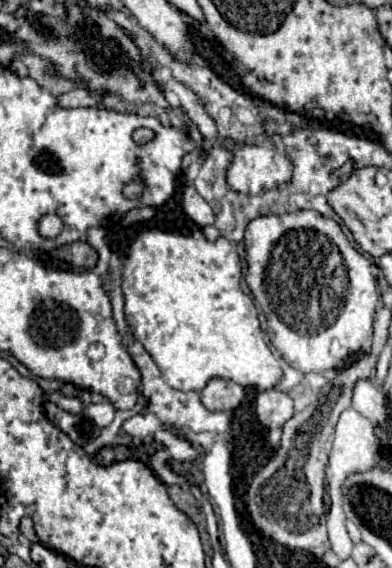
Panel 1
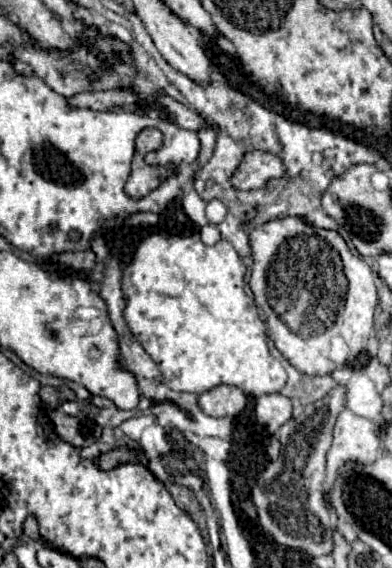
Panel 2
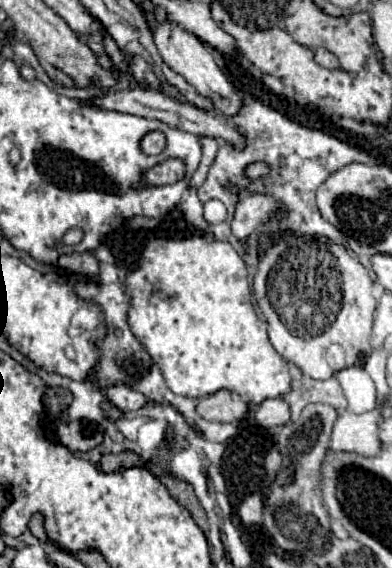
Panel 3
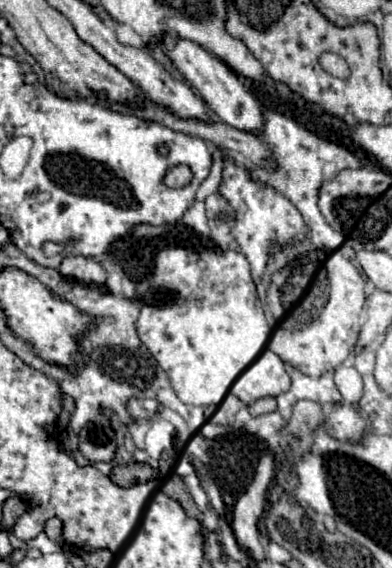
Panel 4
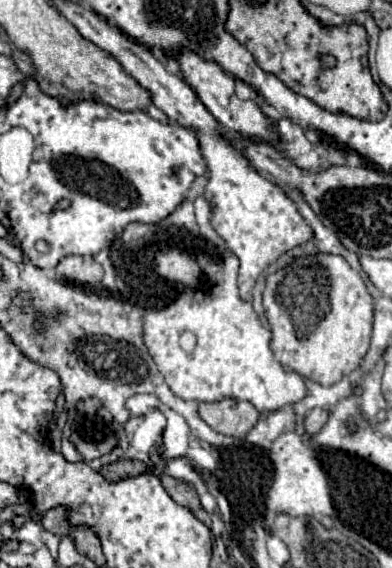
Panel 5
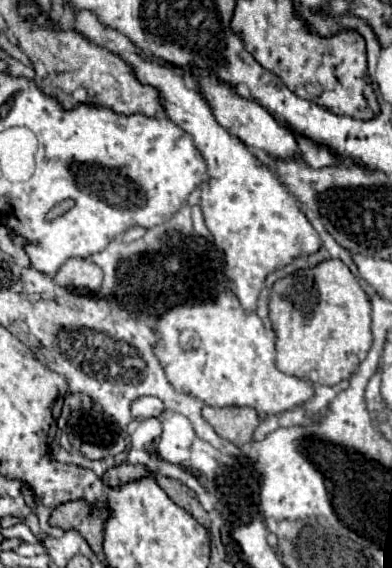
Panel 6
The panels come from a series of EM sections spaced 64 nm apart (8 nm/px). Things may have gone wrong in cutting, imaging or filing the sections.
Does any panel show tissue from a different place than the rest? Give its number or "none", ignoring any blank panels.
none

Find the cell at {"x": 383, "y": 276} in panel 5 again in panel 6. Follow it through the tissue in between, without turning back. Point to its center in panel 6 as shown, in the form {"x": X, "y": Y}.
{"x": 391, "y": 283}

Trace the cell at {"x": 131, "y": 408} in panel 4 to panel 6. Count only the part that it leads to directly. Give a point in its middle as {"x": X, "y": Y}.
{"x": 147, "y": 406}

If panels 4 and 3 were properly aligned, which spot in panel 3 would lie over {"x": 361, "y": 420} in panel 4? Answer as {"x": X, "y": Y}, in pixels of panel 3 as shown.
{"x": 368, "y": 425}

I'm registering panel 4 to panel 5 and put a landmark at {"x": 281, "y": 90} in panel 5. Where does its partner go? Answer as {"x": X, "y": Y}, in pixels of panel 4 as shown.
{"x": 290, "y": 96}

